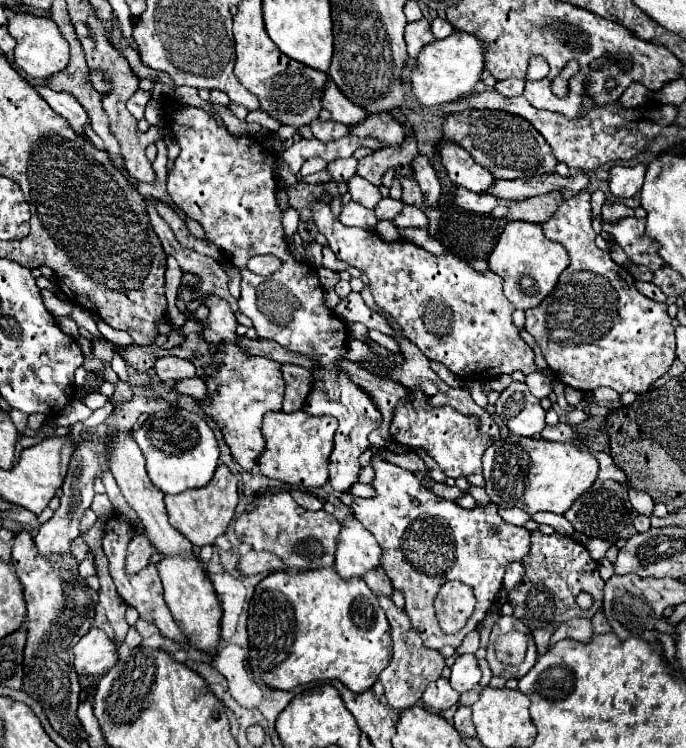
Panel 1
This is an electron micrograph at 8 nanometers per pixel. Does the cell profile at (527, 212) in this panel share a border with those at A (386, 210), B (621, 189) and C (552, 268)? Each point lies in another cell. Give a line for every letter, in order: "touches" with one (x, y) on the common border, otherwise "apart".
A: apart
B: apart
C: touches (526, 221)

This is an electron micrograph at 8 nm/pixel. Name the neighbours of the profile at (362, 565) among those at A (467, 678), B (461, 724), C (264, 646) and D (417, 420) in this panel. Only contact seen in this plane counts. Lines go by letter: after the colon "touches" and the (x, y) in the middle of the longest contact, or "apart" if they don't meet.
A: apart
B: apart
C: touches (342, 577)
D: apart

